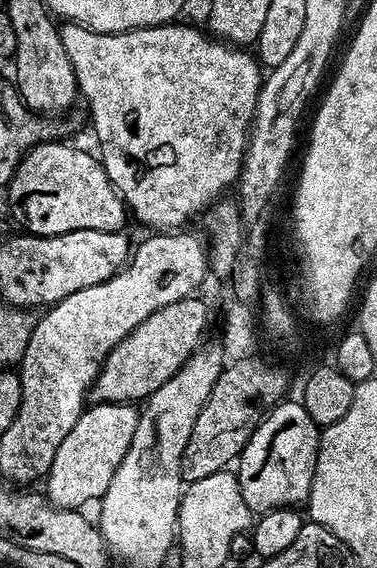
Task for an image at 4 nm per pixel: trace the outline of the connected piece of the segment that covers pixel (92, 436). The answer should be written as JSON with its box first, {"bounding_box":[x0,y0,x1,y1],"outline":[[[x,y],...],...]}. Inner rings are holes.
{"bounding_box":[45,403,140,510],"outline":[[[113,403],[92,404],[84,408],[73,431],[61,439],[57,455],[45,478],[45,496],[57,509],[82,510],[90,501],[98,502],[109,491],[129,443],[133,443],[133,431],[137,431],[140,410],[134,404],[114,405]],[[92,408],[92,409],[91,409]]]}

